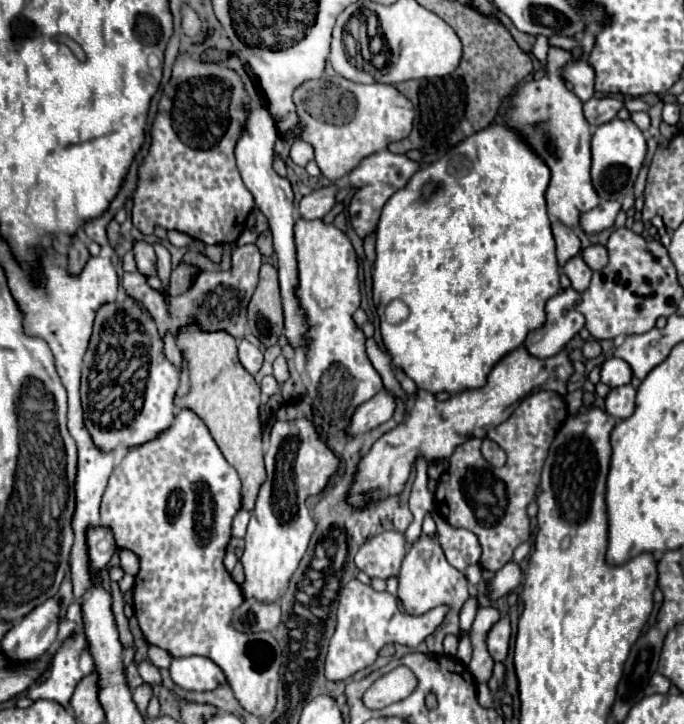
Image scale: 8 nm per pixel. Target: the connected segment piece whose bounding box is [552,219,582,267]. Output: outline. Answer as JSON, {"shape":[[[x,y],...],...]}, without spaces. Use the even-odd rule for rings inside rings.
{"shape":[[[552,219],[552,233],[556,239],[556,253],[558,253],[558,265],[564,267],[572,257],[576,257],[582,247],[580,247],[580,239],[576,237],[572,227],[562,225],[560,221]]]}

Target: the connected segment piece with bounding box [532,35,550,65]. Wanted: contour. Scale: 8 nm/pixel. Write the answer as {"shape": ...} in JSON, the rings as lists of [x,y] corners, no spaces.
{"shape":[[[538,35],[538,37],[536,37],[536,43],[534,43],[534,47],[532,47],[532,53],[542,61],[542,65],[544,65],[544,59],[546,59],[548,47],[550,47],[548,39],[546,39],[544,35]]]}

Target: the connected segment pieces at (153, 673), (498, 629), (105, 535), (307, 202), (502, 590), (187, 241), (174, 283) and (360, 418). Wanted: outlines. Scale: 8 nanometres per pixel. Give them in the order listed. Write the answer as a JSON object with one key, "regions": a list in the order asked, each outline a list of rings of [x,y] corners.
{"regions":[[[[142,661],[142,663],[138,665],[138,671],[140,671],[142,679],[144,679],[146,683],[150,683],[150,685],[154,685],[154,683],[160,681],[160,673],[158,673],[158,669],[156,669],[154,665],[150,665],[148,661]]],[[[502,617],[488,633],[488,651],[494,661],[506,661],[508,649],[510,649],[510,621],[508,617]]],[[[96,527],[88,531],[88,551],[90,551],[90,567],[92,571],[104,569],[110,563],[110,557],[116,551],[116,541],[112,533],[104,527]]],[[[330,185],[330,187],[324,187],[324,189],[318,189],[318,191],[312,191],[310,195],[302,197],[300,201],[300,207],[298,207],[298,213],[302,219],[322,219],[334,205],[334,195],[336,195],[336,187]]],[[[506,563],[500,571],[496,571],[496,577],[490,581],[490,597],[498,599],[508,595],[510,591],[514,591],[518,587],[522,579],[522,571],[516,563]]],[[[176,230],[167,231],[167,239],[171,244],[179,248],[187,247],[193,242],[190,236]]],[[[180,263],[174,271],[172,271],[172,277],[170,277],[170,285],[168,285],[168,293],[170,295],[180,295],[184,291],[188,291],[188,287],[192,285],[194,277],[198,275],[198,271],[194,267],[188,267],[184,263]]],[[[382,389],[378,395],[374,395],[370,401],[366,401],[364,405],[360,405],[356,409],[356,413],[352,415],[350,433],[358,435],[358,433],[366,433],[366,431],[382,425],[384,421],[388,421],[394,415],[394,409],[396,409],[394,393],[388,389]]]]}

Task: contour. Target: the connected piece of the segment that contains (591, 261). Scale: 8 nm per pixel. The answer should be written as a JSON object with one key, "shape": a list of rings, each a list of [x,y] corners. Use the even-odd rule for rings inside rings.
{"shape":[[[590,245],[588,249],[582,251],[582,259],[594,271],[596,269],[604,269],[604,265],[608,265],[608,251],[602,245]]]}

